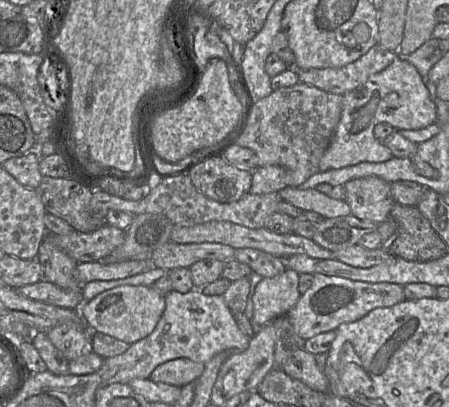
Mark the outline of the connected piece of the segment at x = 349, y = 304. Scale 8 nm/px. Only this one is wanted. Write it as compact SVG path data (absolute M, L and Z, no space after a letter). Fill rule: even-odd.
M313 274L311 287L299 297L287 317L294 331L304 340L319 333L336 330L342 323L354 322L371 310L390 307L405 300L404 288L397 283L369 283L343 277Z

